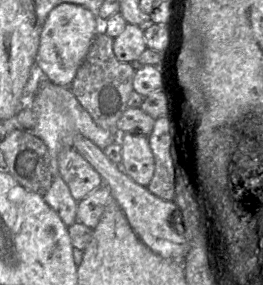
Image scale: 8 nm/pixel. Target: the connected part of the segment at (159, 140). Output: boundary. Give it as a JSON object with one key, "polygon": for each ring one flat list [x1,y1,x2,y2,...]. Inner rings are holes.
{"polygon":[[167,117,155,120,148,136,154,157,154,174,147,189,155,196,173,201,175,195,175,155,170,135,170,123]]}

